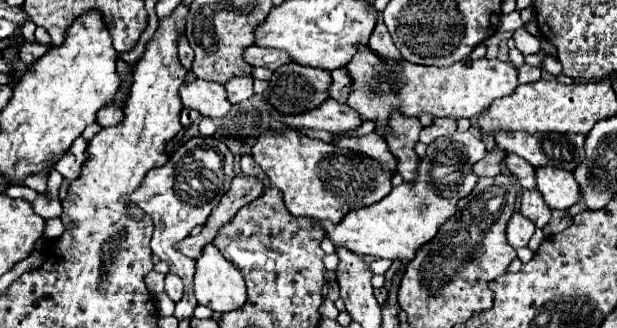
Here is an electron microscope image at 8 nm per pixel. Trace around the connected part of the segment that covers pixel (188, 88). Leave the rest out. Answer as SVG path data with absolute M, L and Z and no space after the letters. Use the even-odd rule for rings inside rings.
M203 79L185 81L179 87L179 95L187 109L195 109L201 115L211 119L223 117L231 109L231 103L227 101L223 85L219 83L211 83Z

